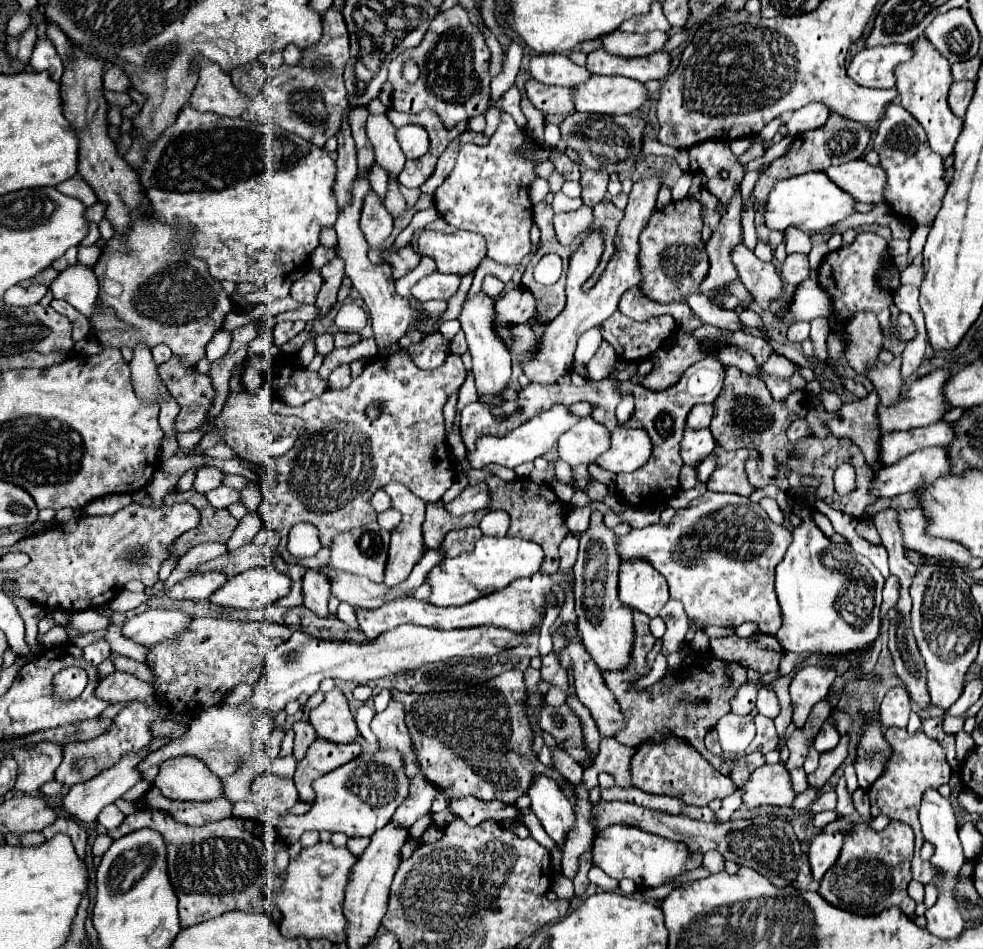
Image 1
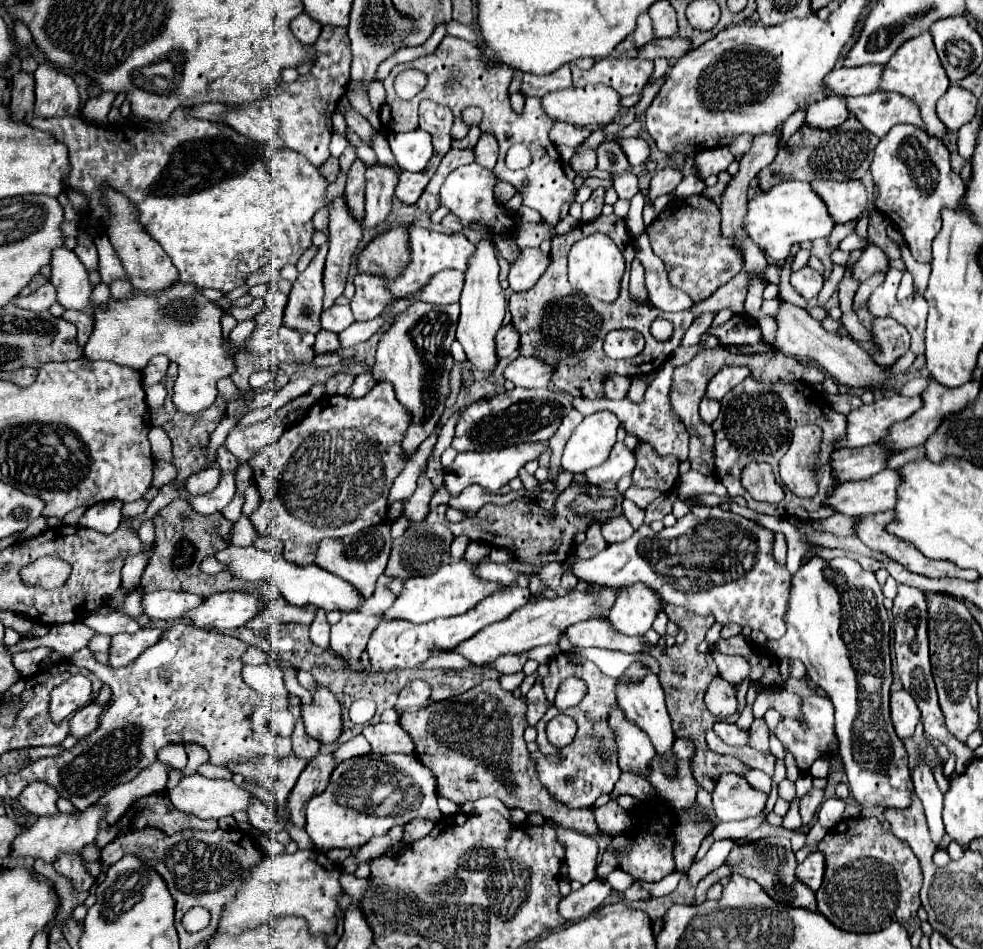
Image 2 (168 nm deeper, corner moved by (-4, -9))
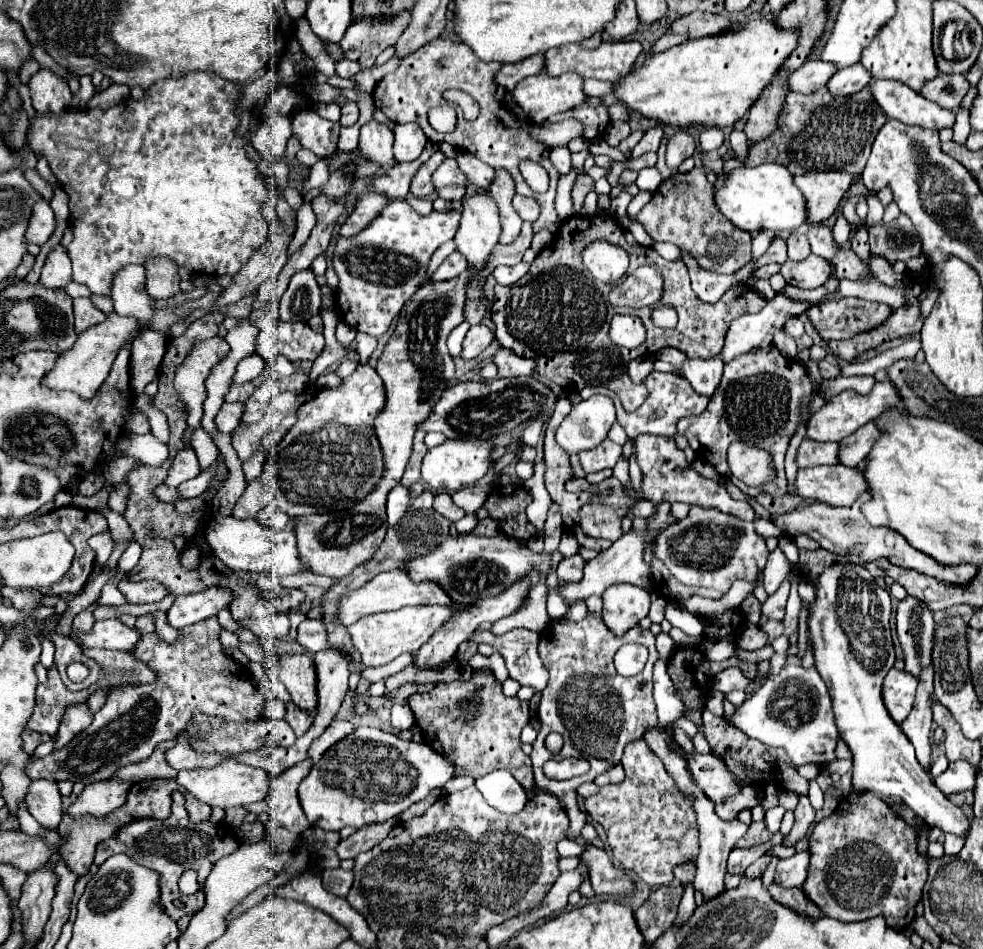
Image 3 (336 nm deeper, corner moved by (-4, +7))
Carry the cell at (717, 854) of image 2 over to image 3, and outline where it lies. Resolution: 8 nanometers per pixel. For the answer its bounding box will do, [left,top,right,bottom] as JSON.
[674,882,696,924]

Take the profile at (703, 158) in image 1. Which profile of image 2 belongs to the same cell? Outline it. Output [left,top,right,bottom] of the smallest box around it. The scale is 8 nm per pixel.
[696,146,734,178]

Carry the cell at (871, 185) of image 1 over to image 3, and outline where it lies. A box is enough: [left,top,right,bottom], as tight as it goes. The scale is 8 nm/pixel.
[794,172,852,222]

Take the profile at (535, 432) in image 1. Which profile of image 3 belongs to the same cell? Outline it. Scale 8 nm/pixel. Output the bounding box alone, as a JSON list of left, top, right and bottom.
[422,440,492,492]

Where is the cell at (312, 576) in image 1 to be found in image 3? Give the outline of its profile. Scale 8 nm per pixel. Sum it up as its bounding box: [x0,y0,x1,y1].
[298,618,328,654]

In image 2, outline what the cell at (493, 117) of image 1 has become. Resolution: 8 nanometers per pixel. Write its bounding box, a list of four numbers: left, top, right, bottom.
[474,134,498,168]

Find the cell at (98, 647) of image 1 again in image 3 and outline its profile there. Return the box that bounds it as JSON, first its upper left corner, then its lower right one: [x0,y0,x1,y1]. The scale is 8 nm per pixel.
[26,618,264,784]

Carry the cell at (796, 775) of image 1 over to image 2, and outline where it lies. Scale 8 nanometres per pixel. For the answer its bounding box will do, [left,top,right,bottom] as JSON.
[782,798,802,830]

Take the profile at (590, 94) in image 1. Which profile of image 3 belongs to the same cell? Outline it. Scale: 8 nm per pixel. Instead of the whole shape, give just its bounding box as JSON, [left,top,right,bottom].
[512,72,588,124]

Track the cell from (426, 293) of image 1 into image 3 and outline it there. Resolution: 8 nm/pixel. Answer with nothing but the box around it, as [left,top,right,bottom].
[432,252,466,282]

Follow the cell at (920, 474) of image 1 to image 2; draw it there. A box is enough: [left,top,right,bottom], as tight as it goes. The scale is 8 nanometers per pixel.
[824,470,898,516]

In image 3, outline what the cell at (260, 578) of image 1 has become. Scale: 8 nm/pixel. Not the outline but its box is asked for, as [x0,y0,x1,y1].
[168,588,234,630]

